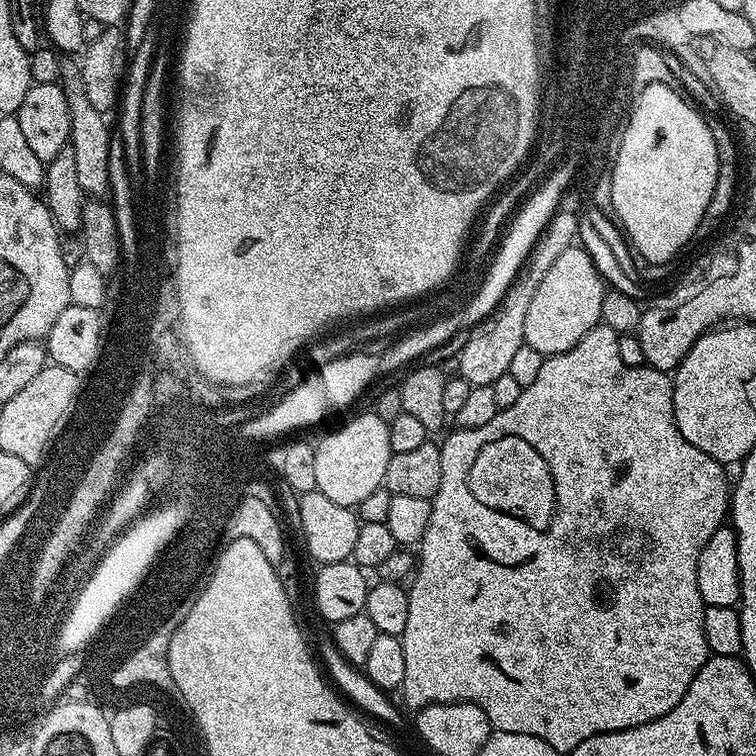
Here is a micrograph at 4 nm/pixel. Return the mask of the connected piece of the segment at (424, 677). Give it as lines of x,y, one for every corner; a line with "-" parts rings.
602,322
595,324
589,332
581,338
570,350
562,354
545,356
542,362
542,370
530,386
520,389
518,402
514,406
506,406
496,413
486,426
477,428
456,428
452,430
440,444
442,454
442,486
438,486
438,494
432,497
432,513
430,522
426,526
426,534
418,545
418,563
414,569
414,575
410,580
408,597
410,598
410,615
406,617
406,630
402,637
406,650
406,678
402,685
404,700
412,707
412,710
425,708
427,704
477,704
486,714
493,729
497,732
509,732
510,734
530,734
534,738
542,738
542,742
550,742
554,750
561,754
571,754
586,738
617,732
618,730
630,730
634,726
642,726
646,722
654,722
654,718
662,718
678,702
682,702
682,694
690,690
690,682
702,670
702,666
708,661
709,651
706,642
706,634
702,630
702,618
706,605
702,602
702,594
698,594
698,554
702,554
702,546
710,542
710,534
718,530
725,523
730,512
730,476
726,473
725,465
719,464
710,454
702,454
686,438
682,438
682,430
678,430
674,418
674,394
672,393
672,376
666,372
660,372
656,368
641,366
626,366
618,354
618,342
620,336
610,326

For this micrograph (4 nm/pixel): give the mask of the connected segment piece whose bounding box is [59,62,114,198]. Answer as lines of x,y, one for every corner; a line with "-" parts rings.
61,63
59,83
66,94
66,102
70,106
70,147
74,152
75,168
78,169
78,181
81,190
89,197
100,198
109,191
108,179
110,170
110,142
113,129
108,129
105,113
94,110
90,106
90,98
86,98
86,86
82,82
79,63

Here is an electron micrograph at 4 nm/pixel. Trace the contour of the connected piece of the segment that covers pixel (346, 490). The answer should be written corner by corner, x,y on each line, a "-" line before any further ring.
368,410
365,416
356,416
348,420
337,432
324,436
320,444
315,445
314,478
315,491
326,494
338,506
355,509
362,498
374,494
384,483
386,462
390,462
393,450
390,446
388,421

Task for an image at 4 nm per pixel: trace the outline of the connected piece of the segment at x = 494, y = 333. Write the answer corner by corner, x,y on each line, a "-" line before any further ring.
559,210
553,212
548,225
528,253
528,259
512,279
512,285
504,291
504,297
496,303
496,309
489,312
469,331
472,333
465,338
464,345
460,348
460,368
458,368
459,376
466,382
470,382
473,386
492,385
498,378
502,378
502,374
510,370
510,361
513,360
514,353
525,343
526,314
530,311
530,302
538,290
538,282
546,278
550,266
554,266
557,258
567,248
577,243
579,220
579,215
576,216
573,212
559,212

